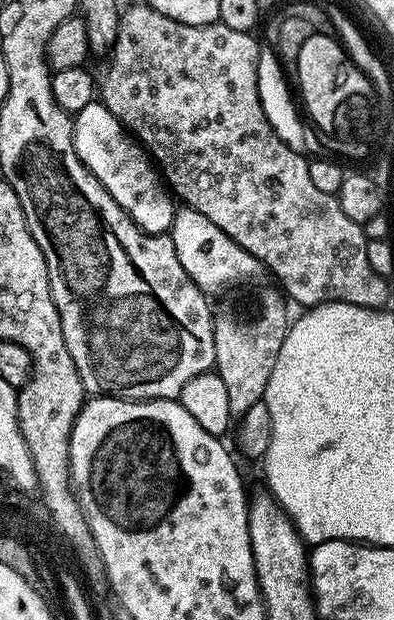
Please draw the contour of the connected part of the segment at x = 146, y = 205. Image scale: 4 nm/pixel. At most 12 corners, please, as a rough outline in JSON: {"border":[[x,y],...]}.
{"border":[[101,100],[74,119],[74,150],[146,234],[176,202],[149,153]]}

